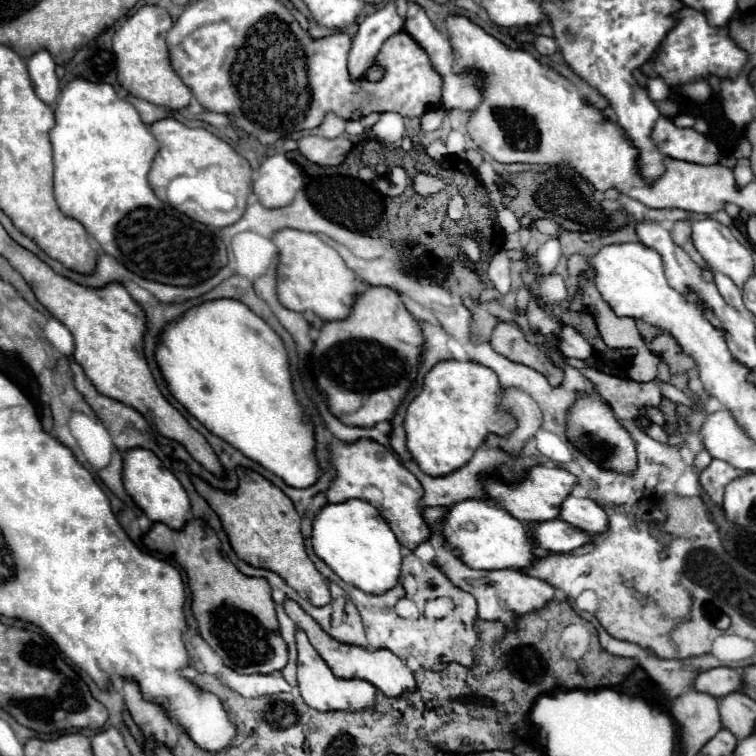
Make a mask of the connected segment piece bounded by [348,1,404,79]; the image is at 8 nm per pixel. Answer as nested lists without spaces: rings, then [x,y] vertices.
[[[392,1],[376,9],[374,13],[366,15],[366,19],[358,27],[348,57],[348,71],[352,79],[360,79],[368,71],[382,43],[390,35],[402,31],[402,25],[404,19],[396,13],[396,5]]]

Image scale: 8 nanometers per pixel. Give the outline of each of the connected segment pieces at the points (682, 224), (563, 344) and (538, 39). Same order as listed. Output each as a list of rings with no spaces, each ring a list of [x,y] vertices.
[[[676,221],[674,223],[674,227],[672,227],[672,239],[674,239],[674,243],[678,247],[684,247],[684,251],[688,251],[688,255],[692,257],[692,261],[700,267],[704,281],[710,281],[712,283],[714,281],[714,275],[712,275],[708,263],[702,259],[702,255],[692,245],[692,239],[690,239],[690,223],[688,221]]]
[[[564,325],[562,327],[562,333],[560,333],[562,341],[560,341],[560,349],[566,357],[572,357],[572,359],[590,359],[594,355],[594,349],[586,343],[586,339],[576,333],[572,327]]]
[[[536,35],[534,41],[532,41],[532,45],[534,45],[534,49],[536,49],[540,55],[552,55],[552,53],[558,49],[552,37],[542,37],[542,35]]]

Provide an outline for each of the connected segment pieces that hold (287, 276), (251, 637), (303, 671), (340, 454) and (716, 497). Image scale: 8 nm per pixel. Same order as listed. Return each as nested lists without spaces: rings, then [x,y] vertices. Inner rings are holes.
[[[284,229],[272,237],[272,243],[278,247],[278,283],[276,293],[280,303],[292,311],[312,311],[324,321],[344,319],[350,313],[354,293],[362,293],[366,283],[360,281],[340,259],[340,255],[320,241],[314,233],[298,231],[298,229]]]
[[[190,519],[180,531],[164,523],[154,523],[142,537],[142,543],[146,547],[174,547],[174,561],[184,567],[188,575],[192,613],[200,637],[226,665],[234,667],[238,673],[274,673],[288,663],[286,643],[278,635],[278,621],[268,581],[240,575],[234,563],[220,551],[220,541],[204,519]]]
[[[296,631],[296,647],[298,647],[298,689],[306,705],[318,709],[318,711],[358,711],[374,705],[376,687],[364,679],[342,679],[332,673],[332,669],[326,665],[326,661],[316,653],[316,649],[310,645],[304,631]]]
[[[356,439],[352,443],[332,443],[328,451],[330,465],[336,471],[336,477],[330,481],[330,487],[326,491],[330,503],[340,503],[348,499],[362,499],[372,503],[376,509],[384,511],[386,523],[390,525],[398,541],[408,549],[414,549],[428,539],[430,531],[420,513],[422,485],[404,465],[400,465],[400,461],[384,445],[372,439]]]
[[[712,459],[712,463],[700,473],[700,485],[706,491],[706,495],[710,497],[710,501],[716,507],[722,507],[726,485],[738,477],[740,477],[740,469],[732,467],[730,463],[724,463],[720,459]]]

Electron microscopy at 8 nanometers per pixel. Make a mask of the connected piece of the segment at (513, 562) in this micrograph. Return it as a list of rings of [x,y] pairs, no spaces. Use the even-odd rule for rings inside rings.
[[[466,499],[448,507],[444,513],[442,537],[452,551],[460,553],[460,561],[472,569],[526,569],[534,561],[534,543],[530,537],[530,527],[486,499]]]

